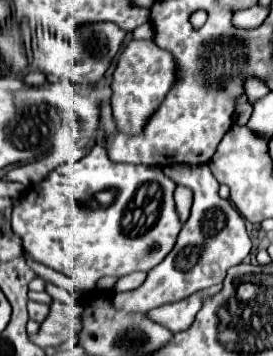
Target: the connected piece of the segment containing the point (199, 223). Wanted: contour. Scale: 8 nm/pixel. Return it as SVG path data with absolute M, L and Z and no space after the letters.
M169 165L163 169L177 185L185 185L193 191L195 203L191 215L183 225L175 247L171 253L149 271L145 283L133 291L113 295L113 303L119 309L129 311L149 311L165 303L181 301L195 291L217 285L225 279L227 269L239 265L251 251L251 239L245 229L245 219L231 205L231 201L219 197L219 183L207 165Z

